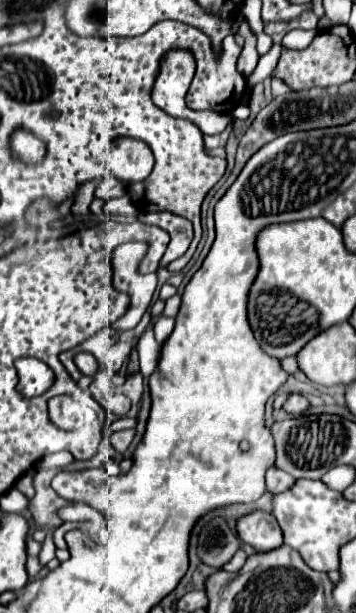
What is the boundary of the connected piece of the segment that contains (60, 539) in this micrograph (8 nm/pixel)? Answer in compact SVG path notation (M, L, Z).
M64 522L56 532L54 532L54 544L56 544L56 548L64 548L64 534L68 532L68 530L74 530L74 528L82 528L80 524L72 524L72 522Z

